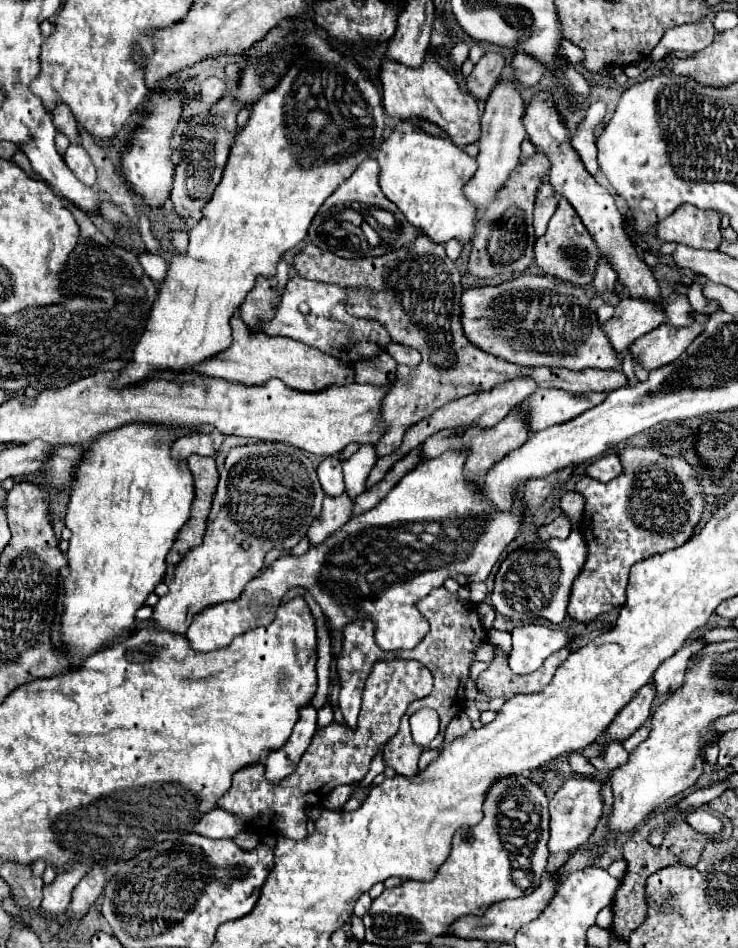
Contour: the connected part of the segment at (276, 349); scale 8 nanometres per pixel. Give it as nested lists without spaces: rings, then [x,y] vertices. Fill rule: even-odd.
[[[241,318],[231,320],[233,328],[233,344],[217,354],[215,358],[207,360],[207,364],[199,364],[197,372],[209,378],[221,378],[227,382],[241,382],[247,386],[265,384],[271,378],[279,378],[289,388],[299,392],[321,392],[331,384],[351,384],[353,382],[353,366],[339,364],[333,356],[319,352],[303,342],[295,342],[291,338],[275,338],[267,336],[265,332],[251,334]]]

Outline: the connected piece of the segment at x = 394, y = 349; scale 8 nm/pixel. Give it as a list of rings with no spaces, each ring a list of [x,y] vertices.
[[[391,342],[391,344],[387,344],[387,352],[395,358],[397,364],[405,364],[409,368],[413,368],[413,366],[417,366],[421,362],[419,352],[413,350],[413,348],[409,348],[409,346],[401,346],[401,344]]]

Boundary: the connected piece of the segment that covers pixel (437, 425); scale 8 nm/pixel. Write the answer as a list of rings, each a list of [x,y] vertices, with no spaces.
[[[519,378],[519,380],[507,380],[507,384],[497,384],[495,388],[487,390],[487,392],[477,392],[477,394],[469,394],[469,396],[463,396],[459,400],[453,400],[449,402],[447,406],[435,410],[429,418],[423,418],[421,422],[417,422],[415,426],[411,426],[407,432],[405,432],[405,438],[403,438],[403,444],[397,452],[389,454],[389,456],[383,456],[379,458],[379,462],[375,464],[375,468],[371,470],[369,478],[367,478],[367,488],[375,486],[377,482],[383,480],[383,476],[393,468],[393,464],[397,460],[401,460],[403,456],[407,456],[413,448],[421,446],[423,440],[427,440],[429,436],[433,436],[435,432],[443,430],[443,428],[455,428],[455,426],[483,426],[483,428],[491,428],[495,426],[499,420],[503,420],[517,404],[521,404],[527,396],[531,396],[531,392],[537,390],[537,384],[531,380],[531,378]]]

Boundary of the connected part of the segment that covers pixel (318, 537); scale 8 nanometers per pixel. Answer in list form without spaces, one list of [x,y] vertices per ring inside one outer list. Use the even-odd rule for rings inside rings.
[[[343,492],[341,496],[325,496],[323,510],[307,532],[311,544],[323,542],[331,532],[335,532],[337,528],[347,524],[347,520],[353,518],[353,504],[355,504],[355,500],[349,498],[347,492]]]

